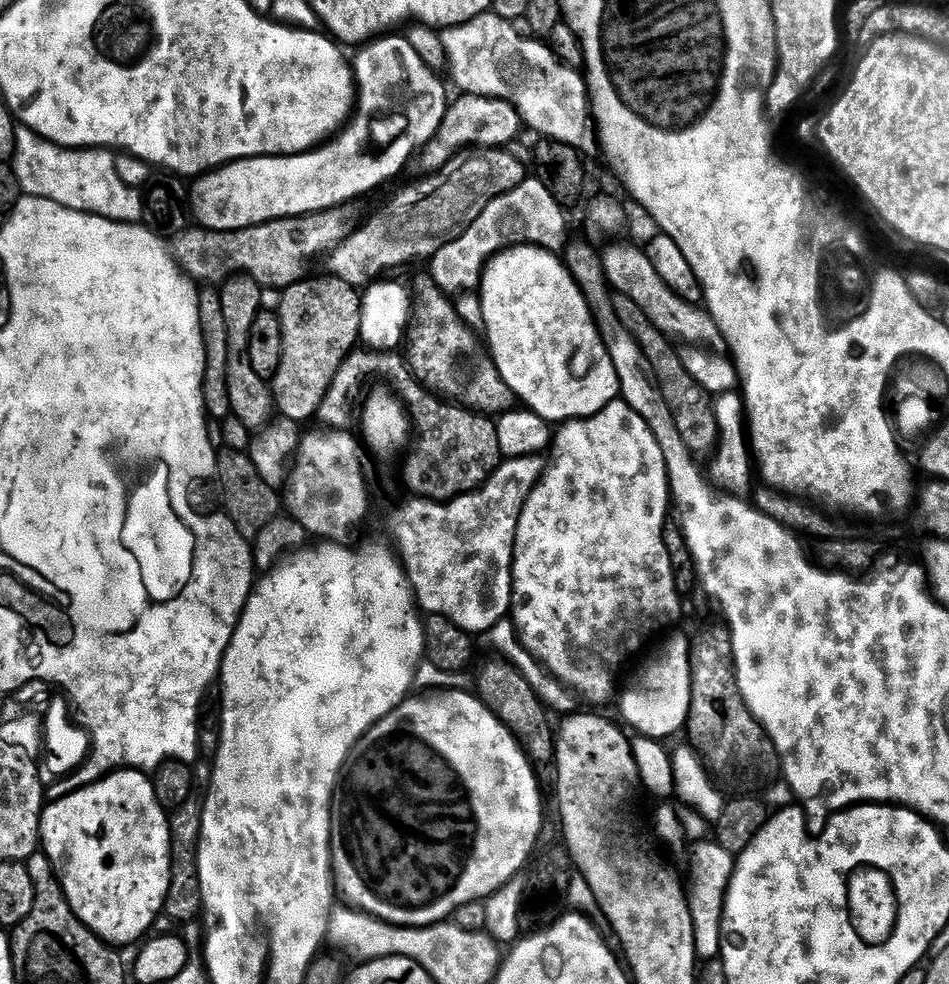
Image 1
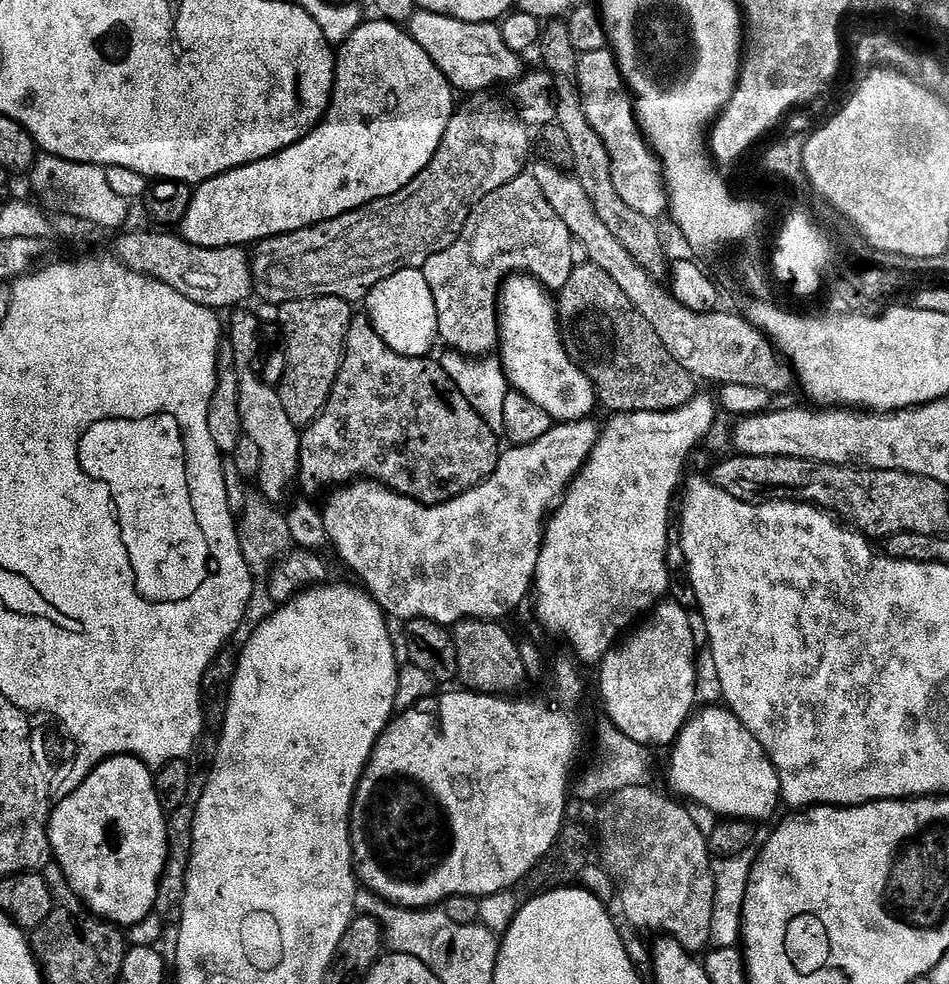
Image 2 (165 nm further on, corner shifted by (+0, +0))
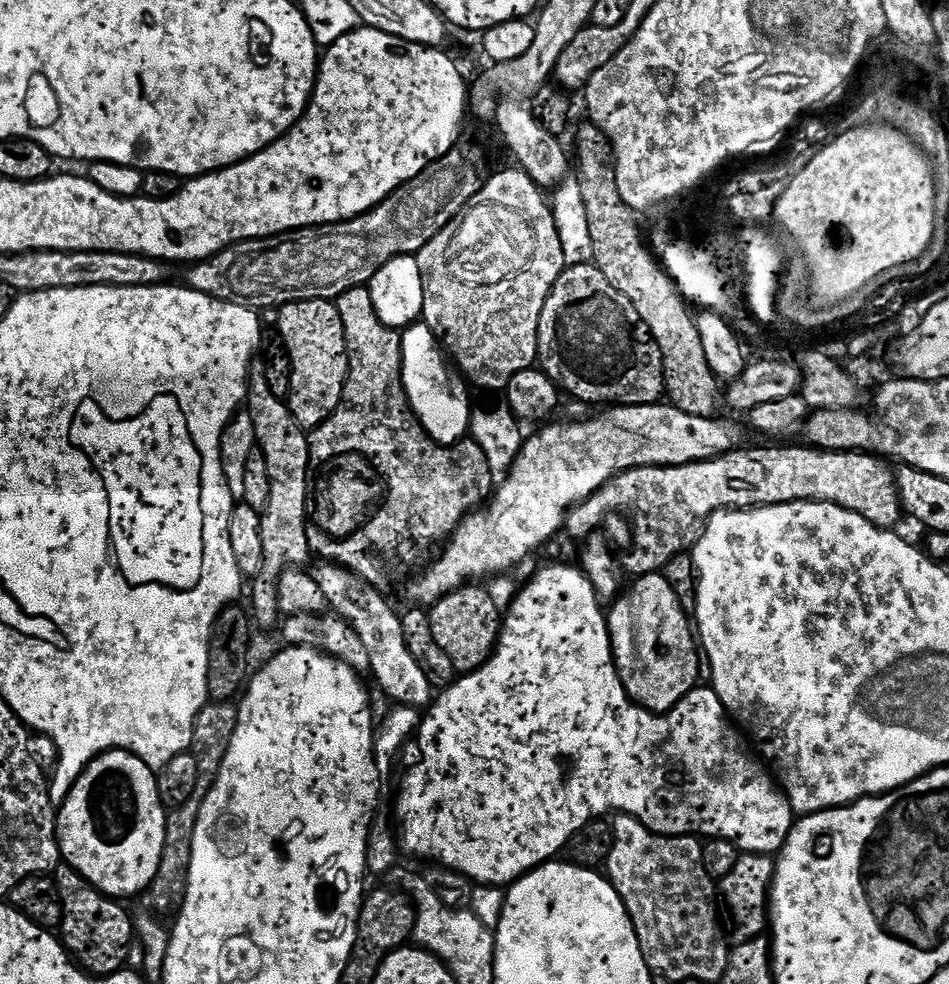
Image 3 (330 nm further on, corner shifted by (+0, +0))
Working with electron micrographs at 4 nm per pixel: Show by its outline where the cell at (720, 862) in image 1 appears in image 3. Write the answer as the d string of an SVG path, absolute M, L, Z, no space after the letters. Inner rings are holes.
M750 852L739 856L730 874L719 877L718 900L722 905L722 928L733 945L748 943L765 935L770 924L770 893L775 869L772 856Z

